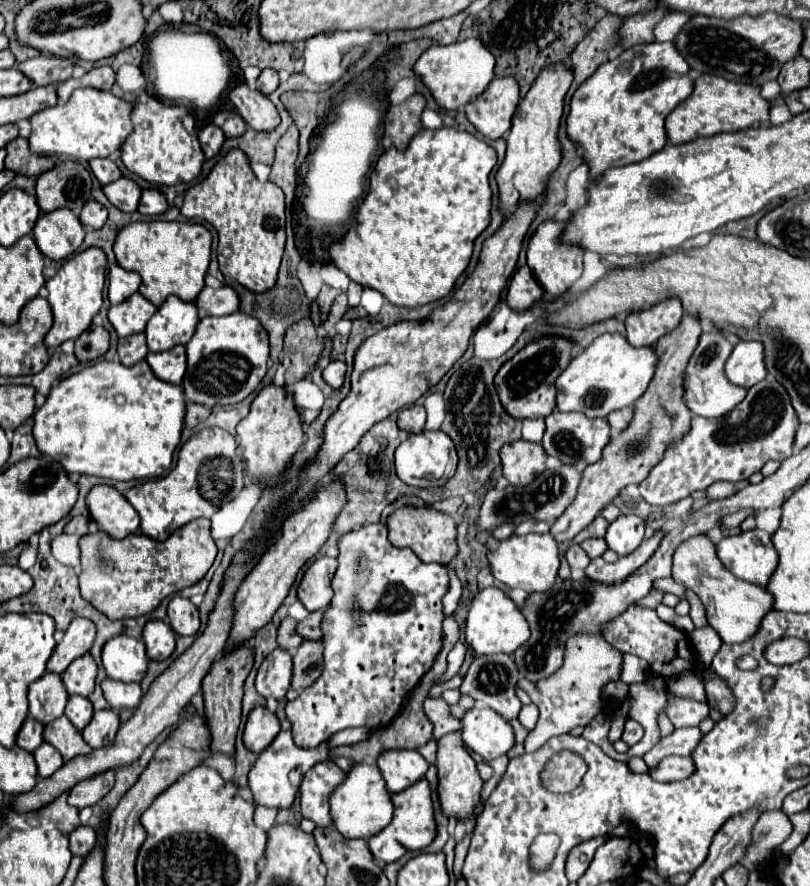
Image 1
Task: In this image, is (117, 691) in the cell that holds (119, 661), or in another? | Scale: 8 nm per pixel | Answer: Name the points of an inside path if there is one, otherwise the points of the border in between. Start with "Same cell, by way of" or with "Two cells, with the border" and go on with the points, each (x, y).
Two cells, with the border (106, 677), (123, 682), (140, 683)

